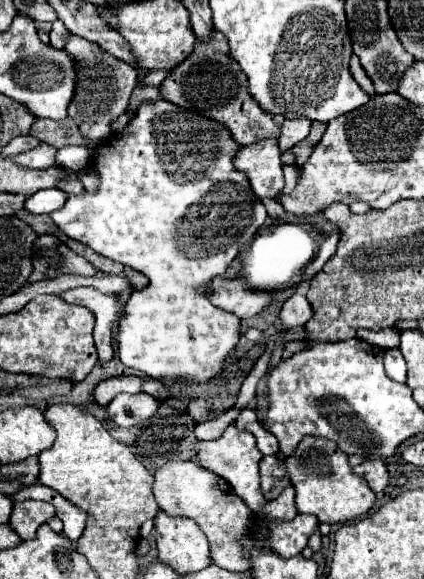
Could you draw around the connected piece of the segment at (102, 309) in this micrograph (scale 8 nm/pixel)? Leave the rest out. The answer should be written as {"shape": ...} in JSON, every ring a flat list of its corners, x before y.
{"shape":[[74,288,60,294,62,300,70,304,78,304,88,308,96,316,96,332,94,342,98,350,98,360,108,362,114,358,112,348,112,328,118,324,120,318,120,304,116,296,104,296,96,288]]}

